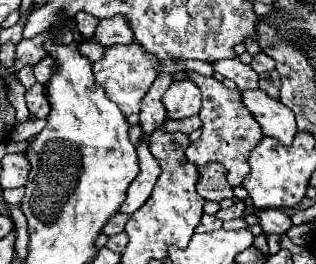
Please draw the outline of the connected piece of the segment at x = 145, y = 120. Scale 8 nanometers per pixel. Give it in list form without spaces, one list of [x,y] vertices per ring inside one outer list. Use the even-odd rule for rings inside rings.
[[[161,73],[161,75],[155,77],[151,89],[143,97],[143,101],[141,101],[141,113],[139,113],[139,125],[141,125],[145,135],[151,135],[155,129],[159,129],[163,125],[167,111],[165,111],[165,107],[161,103],[161,97],[163,97],[163,93],[167,91],[167,87],[171,83],[173,83],[171,75]]]

